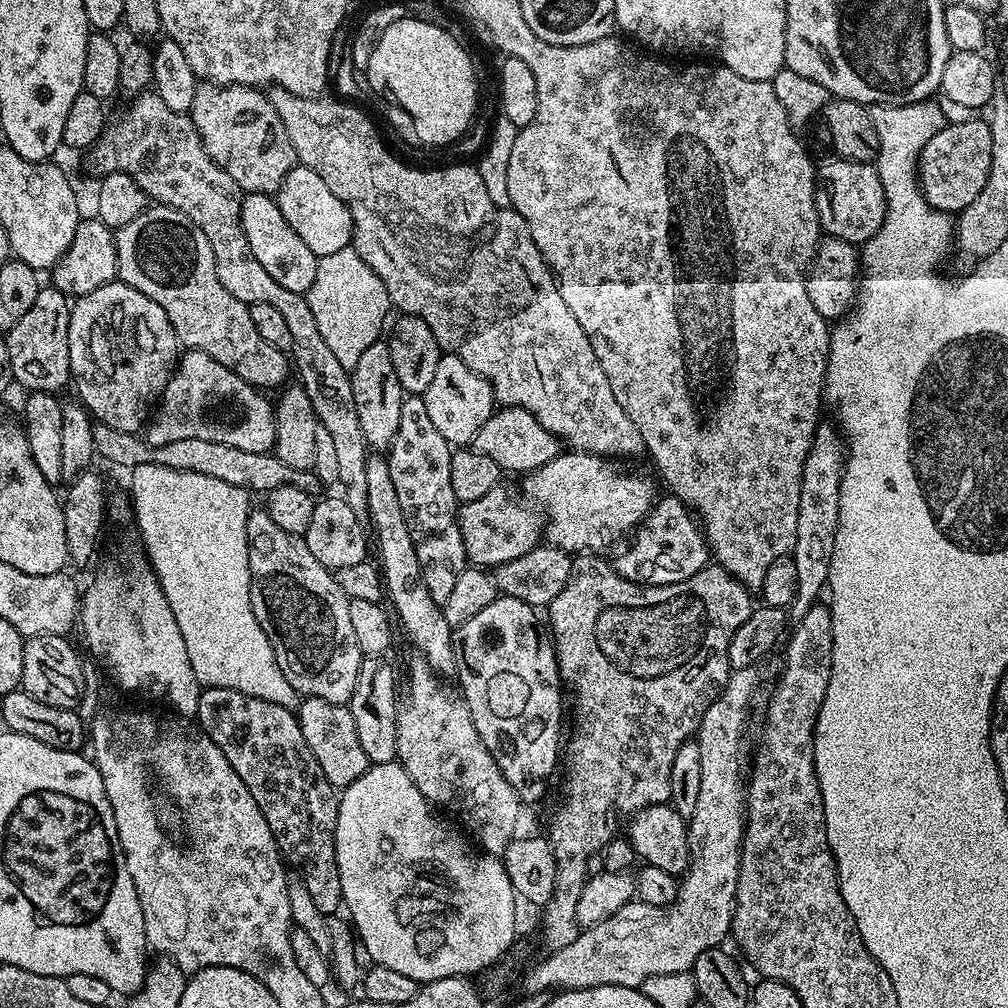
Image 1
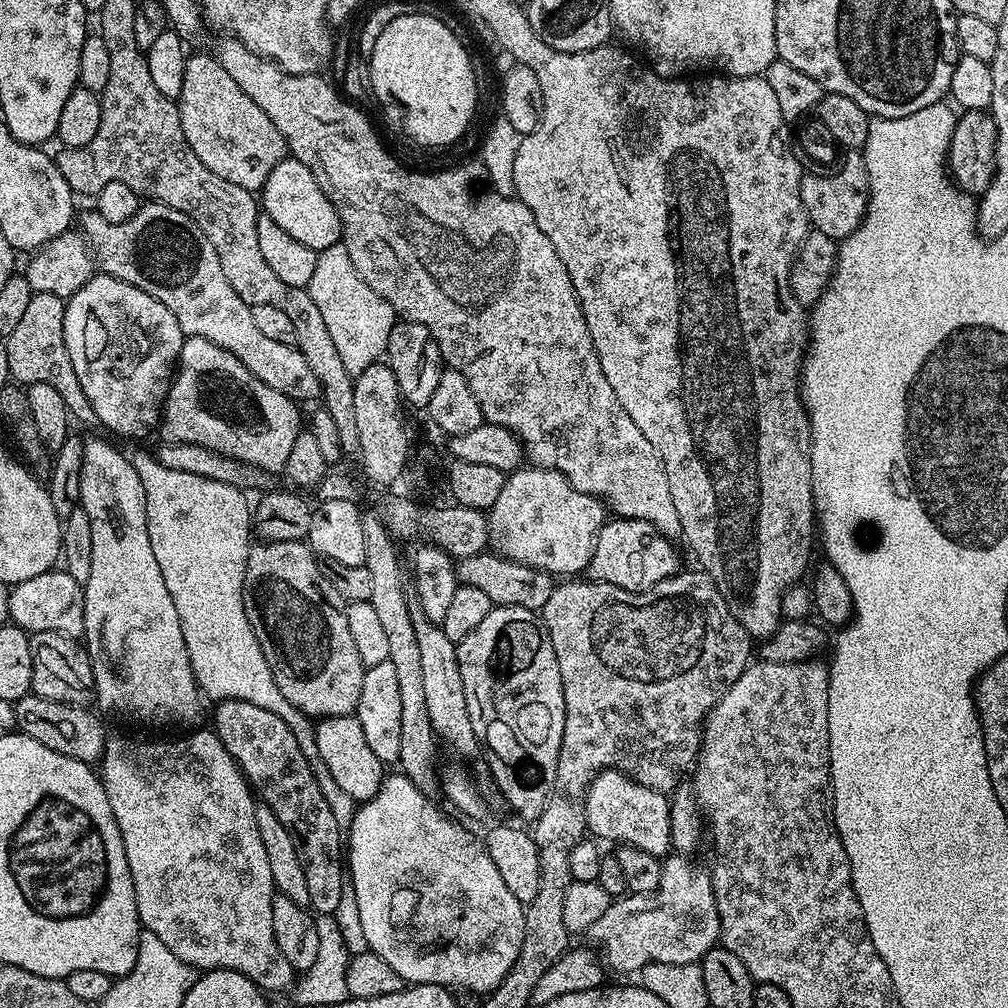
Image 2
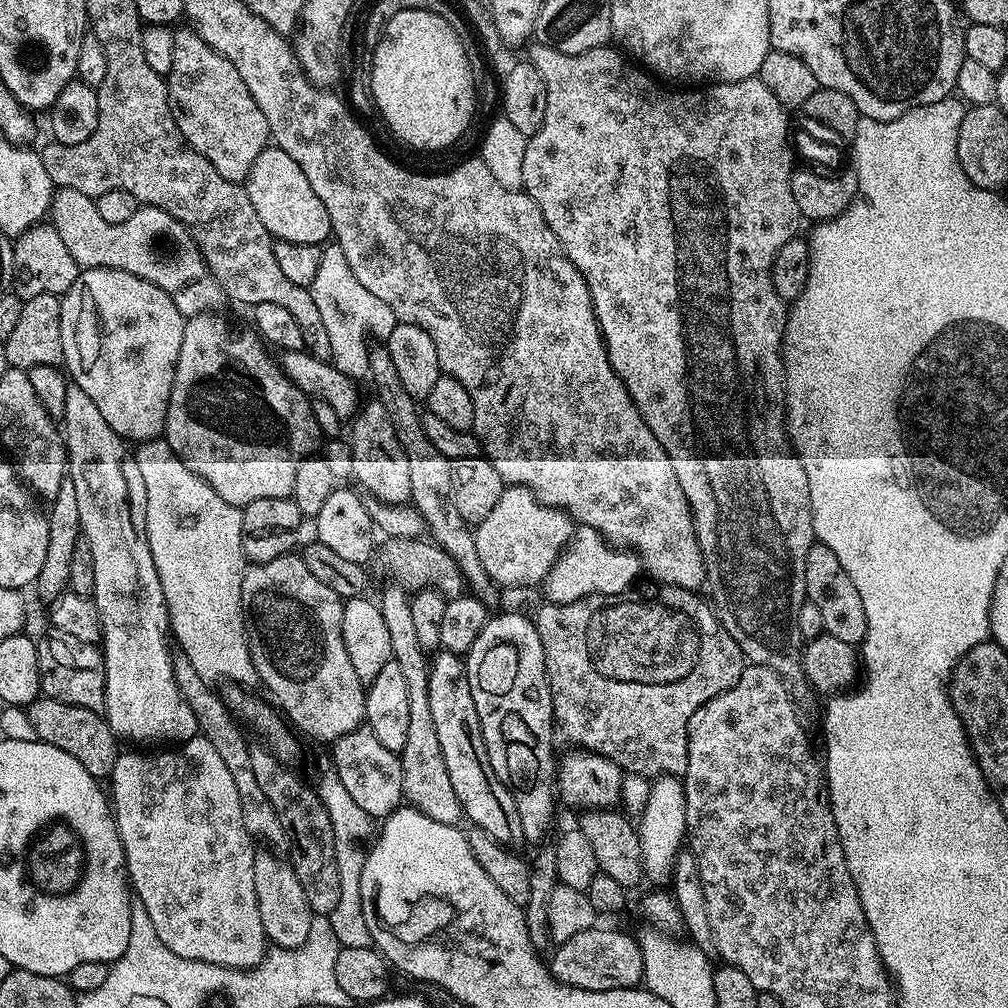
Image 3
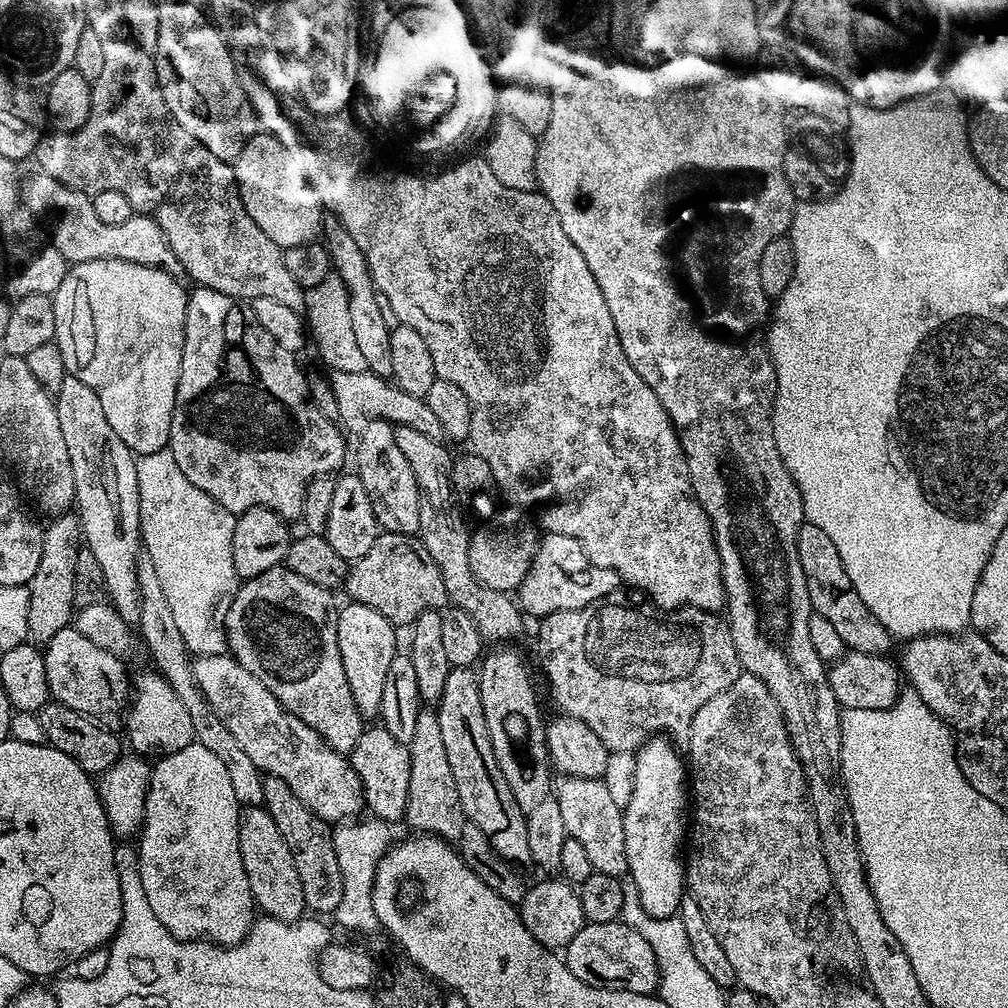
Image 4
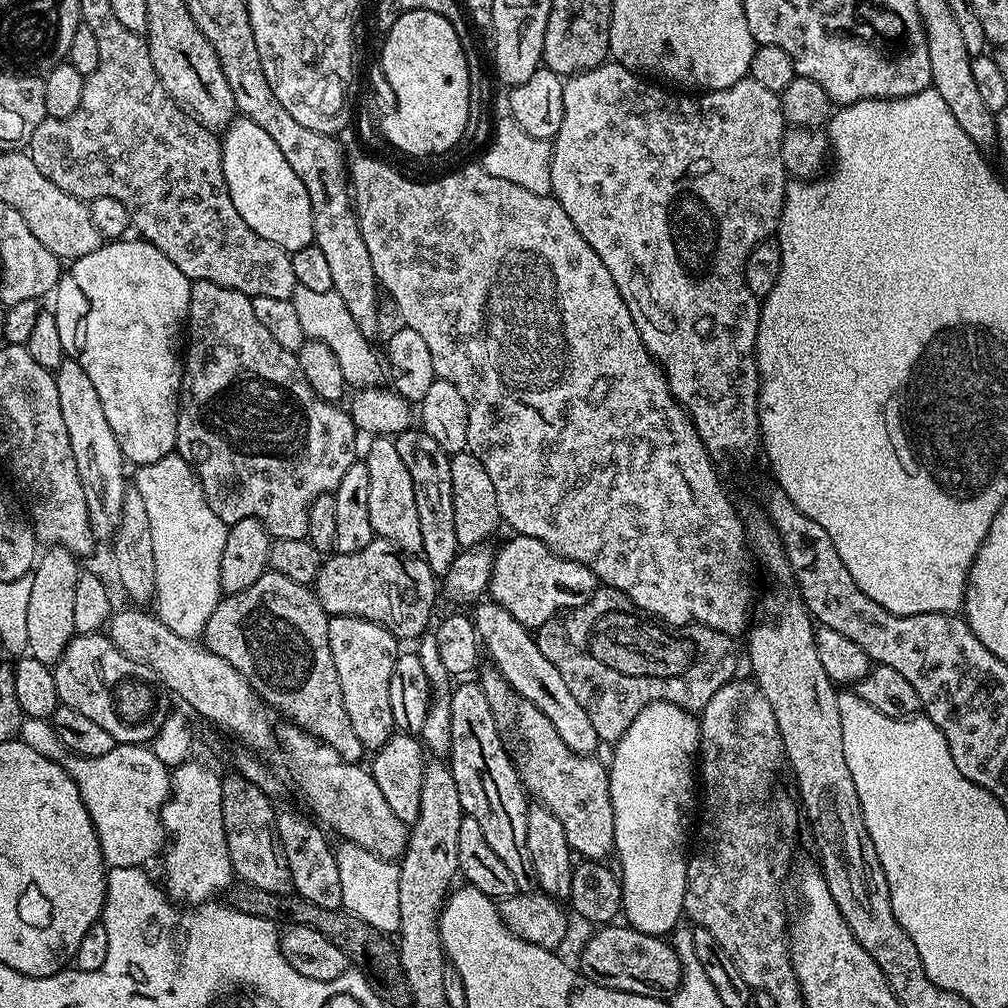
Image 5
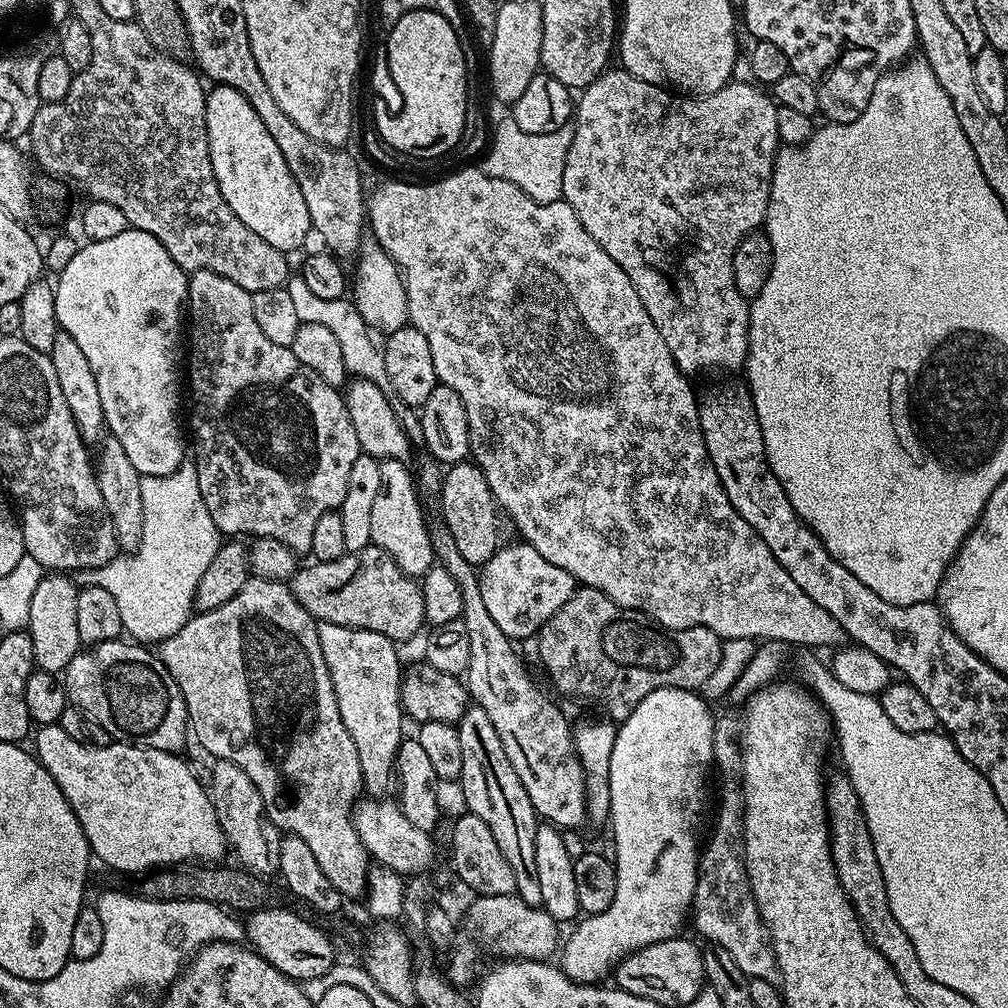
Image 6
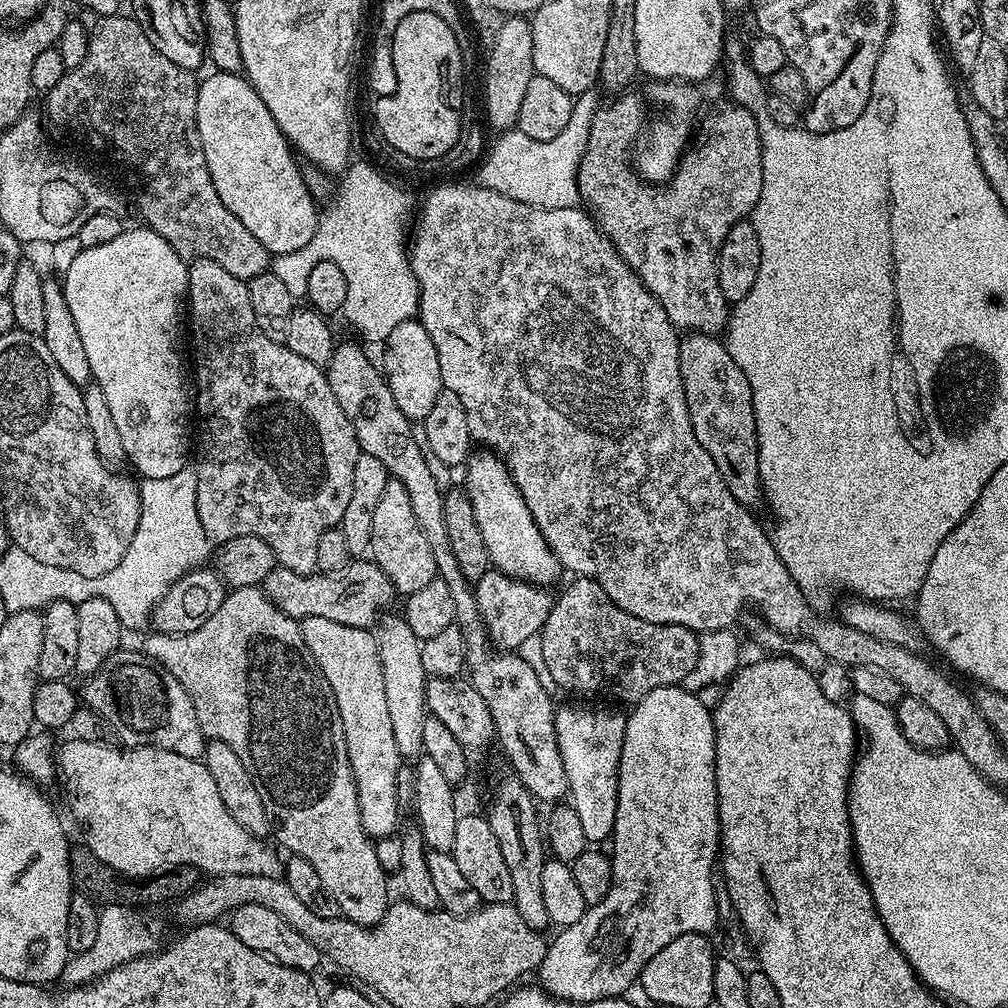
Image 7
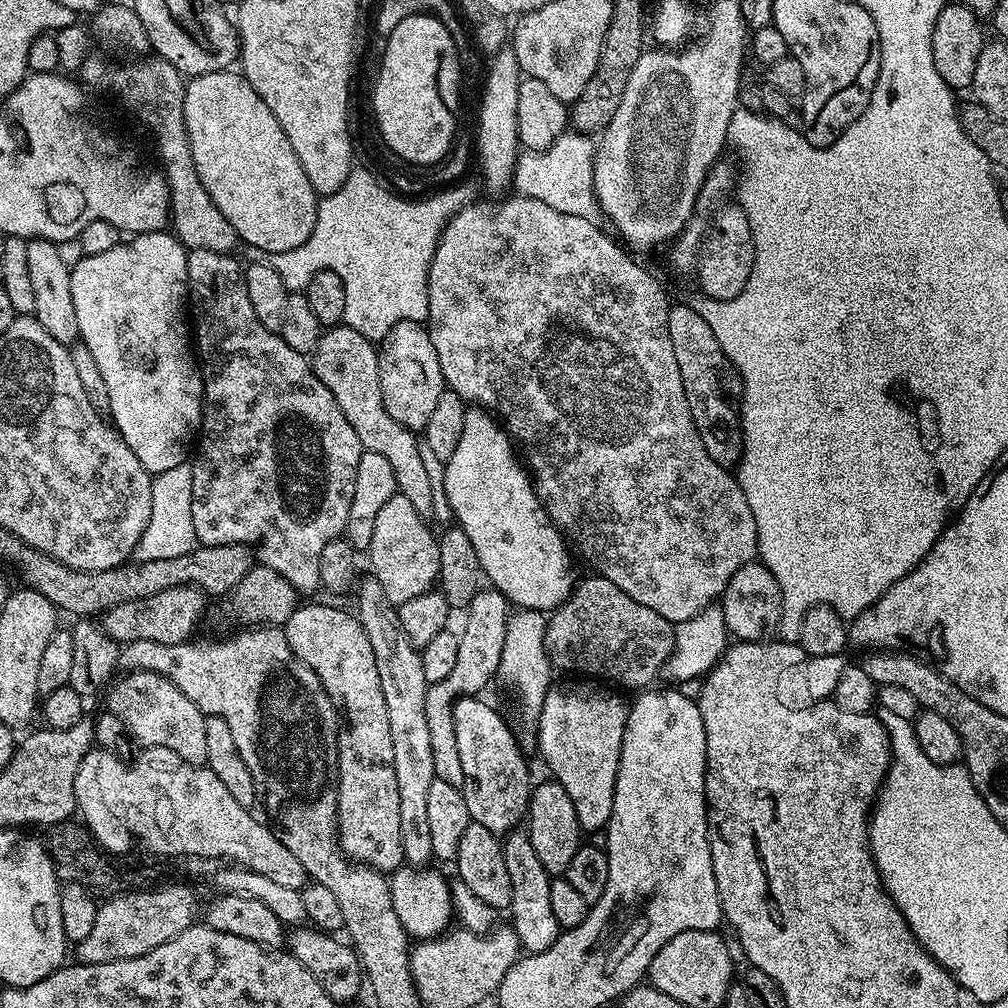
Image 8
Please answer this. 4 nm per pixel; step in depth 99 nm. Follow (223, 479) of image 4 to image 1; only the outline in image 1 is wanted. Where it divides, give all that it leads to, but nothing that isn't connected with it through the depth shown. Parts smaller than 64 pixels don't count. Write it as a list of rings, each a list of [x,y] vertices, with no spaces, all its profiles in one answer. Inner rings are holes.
[[[185,351],[179,357],[172,377],[164,388],[162,403],[147,421],[146,439],[154,446],[166,446],[166,442],[182,438],[206,438],[206,442],[222,442],[226,446],[238,446],[238,450],[247,452],[272,452],[276,447],[276,410],[273,401],[264,396],[267,395],[261,389],[252,387],[238,378],[238,374],[226,370],[226,366],[210,358],[210,354]]]

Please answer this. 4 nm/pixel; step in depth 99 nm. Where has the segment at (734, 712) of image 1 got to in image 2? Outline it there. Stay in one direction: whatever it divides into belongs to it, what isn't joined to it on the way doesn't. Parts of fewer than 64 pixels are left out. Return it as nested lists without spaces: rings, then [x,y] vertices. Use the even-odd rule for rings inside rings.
[[[682,854],[669,855],[661,863],[660,884],[655,890],[613,899],[606,914],[588,928],[587,939],[600,944],[599,955],[611,971],[640,974],[652,963],[695,964],[717,947],[720,923],[711,871],[703,872],[688,860]]]

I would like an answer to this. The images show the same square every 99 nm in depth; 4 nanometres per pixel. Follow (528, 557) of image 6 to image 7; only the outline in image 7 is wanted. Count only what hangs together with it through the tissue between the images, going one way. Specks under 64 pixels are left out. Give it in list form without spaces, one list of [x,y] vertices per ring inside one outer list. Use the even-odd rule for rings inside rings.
[[[493,568],[475,581],[473,588],[479,613],[482,614],[484,626],[488,630],[489,641],[500,650],[519,649],[520,644],[526,642],[526,639],[539,635],[554,599],[545,587],[514,579]]]

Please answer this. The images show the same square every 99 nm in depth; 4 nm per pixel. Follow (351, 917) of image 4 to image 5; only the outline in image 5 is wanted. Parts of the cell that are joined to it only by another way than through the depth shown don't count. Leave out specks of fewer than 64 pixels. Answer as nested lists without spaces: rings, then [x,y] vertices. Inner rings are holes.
[[[341,843],[341,848],[335,849],[338,862],[338,874],[342,881],[342,908],[354,918],[362,918],[370,926],[374,926],[379,932],[396,934],[400,931],[400,911],[398,910],[398,878],[400,877],[400,865],[396,862],[383,860],[381,856],[375,856],[367,852],[357,844]]]

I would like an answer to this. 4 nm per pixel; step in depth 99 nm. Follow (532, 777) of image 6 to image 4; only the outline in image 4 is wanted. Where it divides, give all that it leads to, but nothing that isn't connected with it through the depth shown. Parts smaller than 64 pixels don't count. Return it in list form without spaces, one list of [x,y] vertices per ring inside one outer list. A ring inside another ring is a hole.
[[[561,775],[555,781],[556,797],[558,798],[558,810],[562,810],[562,826],[566,826],[568,839],[574,845],[584,851],[588,859],[588,868],[594,872],[610,874],[620,877],[628,870],[626,858],[626,830],[624,829],[624,814],[621,801],[616,801],[616,796],[604,785],[603,779],[591,780],[590,778],[574,778],[573,776]]]

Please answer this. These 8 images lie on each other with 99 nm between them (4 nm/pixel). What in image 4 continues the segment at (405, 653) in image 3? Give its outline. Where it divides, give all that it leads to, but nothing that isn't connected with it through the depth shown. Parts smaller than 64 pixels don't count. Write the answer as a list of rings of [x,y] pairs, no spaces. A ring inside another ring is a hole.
[[[421,707],[418,722],[414,722],[414,738],[408,743],[410,754],[410,794],[406,798],[404,820],[420,834],[439,836],[441,840],[449,842],[459,841],[462,826],[466,817],[462,810],[462,802],[458,798],[458,786],[454,782],[454,773],[450,771],[450,761],[446,759],[446,746],[442,743],[442,730],[438,726],[438,718],[431,707]]]

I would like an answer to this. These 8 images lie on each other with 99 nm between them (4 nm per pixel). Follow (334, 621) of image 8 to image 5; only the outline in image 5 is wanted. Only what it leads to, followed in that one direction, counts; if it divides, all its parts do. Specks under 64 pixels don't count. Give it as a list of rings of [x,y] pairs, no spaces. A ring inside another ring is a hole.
[[[366,618],[354,622],[354,674],[350,682],[350,698],[344,705],[350,726],[354,726],[354,734],[358,734],[358,742],[362,742],[366,750],[380,748],[394,735],[396,723],[390,706],[390,678],[394,674],[397,655],[398,641],[390,630]]]

